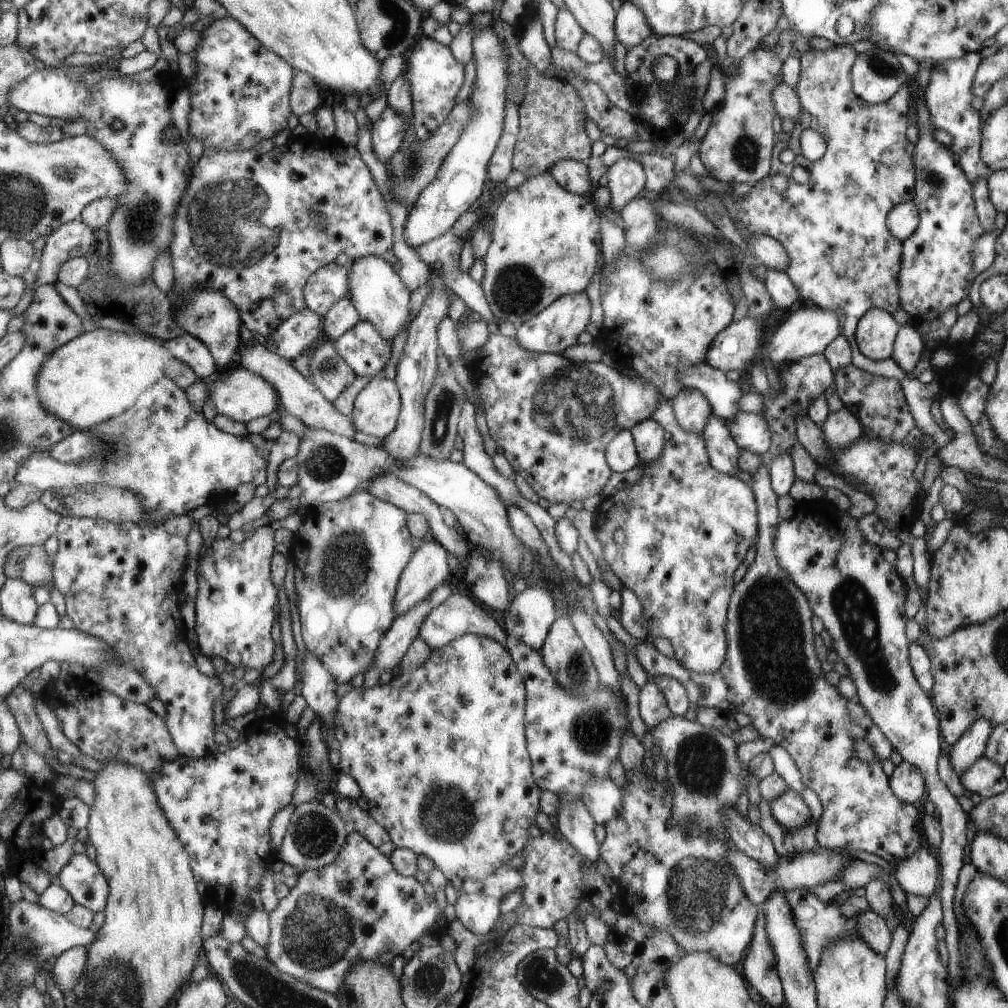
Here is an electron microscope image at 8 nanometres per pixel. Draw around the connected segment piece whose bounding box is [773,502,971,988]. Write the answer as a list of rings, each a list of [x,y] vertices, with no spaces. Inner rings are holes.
[[[823,502],[814,505],[799,505],[795,515],[783,523],[777,524],[773,536],[773,552],[777,566],[794,582],[803,596],[810,602],[813,614],[821,619],[824,630],[831,637],[831,648],[847,667],[848,678],[855,684],[859,703],[882,734],[895,746],[895,751],[901,755],[902,761],[914,765],[922,772],[926,782],[927,798],[939,815],[941,826],[941,842],[939,842],[939,872],[942,882],[936,894],[943,900],[943,928],[945,929],[945,947],[949,955],[947,970],[950,972],[951,986],[959,986],[965,974],[963,958],[959,952],[960,928],[953,915],[952,902],[959,870],[963,864],[963,849],[970,841],[971,830],[968,814],[962,810],[958,800],[947,791],[942,780],[937,778],[937,760],[939,760],[939,722],[935,716],[934,704],[927,698],[927,693],[919,687],[910,667],[909,643],[904,636],[907,621],[904,614],[906,587],[896,570],[892,568],[881,554],[883,547],[879,544],[869,544],[857,528],[857,519],[850,517],[847,511],[837,510],[834,506]]]

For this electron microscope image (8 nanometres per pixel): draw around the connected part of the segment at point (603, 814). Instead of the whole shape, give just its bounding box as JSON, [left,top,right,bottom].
[581,778,623,826]

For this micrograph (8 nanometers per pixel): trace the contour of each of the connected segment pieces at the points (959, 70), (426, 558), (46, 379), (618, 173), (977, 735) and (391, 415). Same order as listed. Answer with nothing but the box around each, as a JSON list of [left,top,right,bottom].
[[924,52,992,184],[394,539,448,617],[37,328,173,429],[602,158,645,214],[948,718,991,776],[350,375,400,438]]

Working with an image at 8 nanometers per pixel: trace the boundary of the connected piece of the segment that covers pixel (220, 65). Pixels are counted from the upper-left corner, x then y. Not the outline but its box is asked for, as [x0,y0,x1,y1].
[186,17,295,150]

